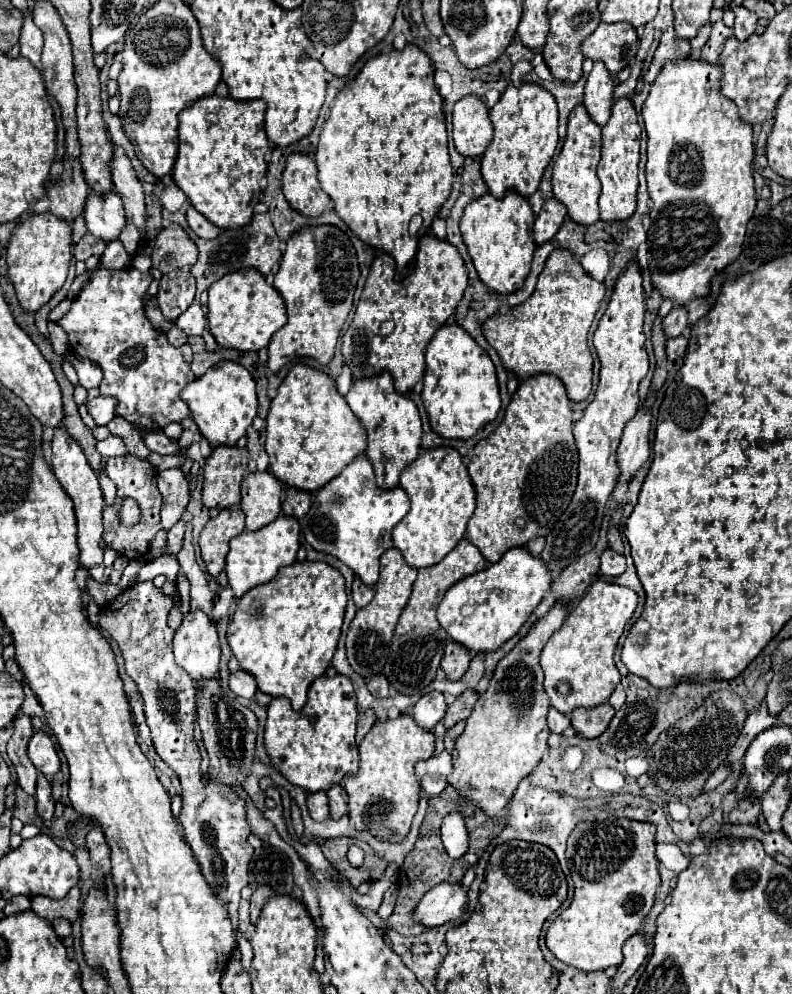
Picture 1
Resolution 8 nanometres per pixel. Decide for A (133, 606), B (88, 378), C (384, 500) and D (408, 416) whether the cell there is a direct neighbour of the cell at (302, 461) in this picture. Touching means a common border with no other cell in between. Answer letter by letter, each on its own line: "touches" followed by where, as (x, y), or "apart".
A: apart
B: apart
C: touches (338, 474)
D: touches (359, 422)

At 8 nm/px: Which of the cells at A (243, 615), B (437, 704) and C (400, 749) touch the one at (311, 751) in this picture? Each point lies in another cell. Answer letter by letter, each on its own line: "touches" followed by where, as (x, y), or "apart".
A: touches (306, 695)
B: apart
C: touches (358, 765)

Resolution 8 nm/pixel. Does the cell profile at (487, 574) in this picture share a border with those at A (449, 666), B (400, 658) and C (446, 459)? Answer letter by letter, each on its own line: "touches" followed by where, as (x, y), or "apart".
A: touches (462, 644)
B: touches (443, 597)
C: apart

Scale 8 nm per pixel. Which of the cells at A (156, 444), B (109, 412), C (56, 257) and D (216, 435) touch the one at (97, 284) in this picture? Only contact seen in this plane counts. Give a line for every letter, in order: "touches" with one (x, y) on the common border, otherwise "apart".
A: touches (154, 430)
B: touches (116, 401)
C: apart
D: touches (184, 400)

